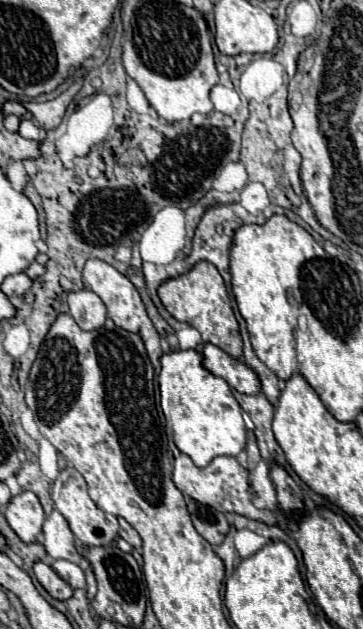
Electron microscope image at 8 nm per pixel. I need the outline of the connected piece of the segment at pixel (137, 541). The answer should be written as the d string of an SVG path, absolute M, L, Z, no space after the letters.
M118 519L120 521L120 537L124 539L124 541L128 541L134 549L140 549L142 547L142 539L140 539L140 535L136 533L136 529L126 521L126 519Z

